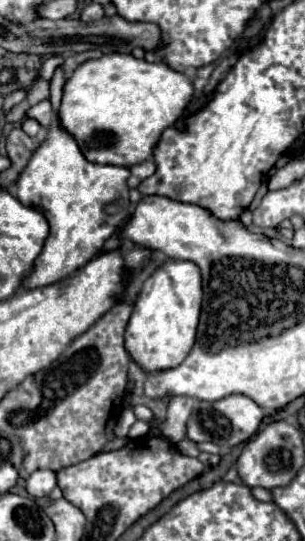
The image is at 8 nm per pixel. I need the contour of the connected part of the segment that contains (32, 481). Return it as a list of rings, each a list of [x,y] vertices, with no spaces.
[[[37,470],[27,478],[27,492],[33,498],[45,498],[57,486],[53,470]]]

